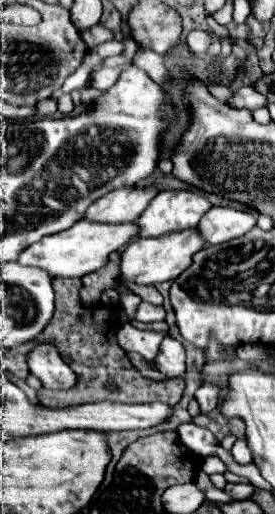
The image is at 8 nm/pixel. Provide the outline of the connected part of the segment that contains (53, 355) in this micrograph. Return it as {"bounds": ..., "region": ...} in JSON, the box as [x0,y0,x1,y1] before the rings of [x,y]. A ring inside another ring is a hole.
{"bounds":[27,344,75,390],"region":[[[37,344],[27,354],[27,364],[49,390],[67,390],[75,384],[75,374],[53,344]]]}

